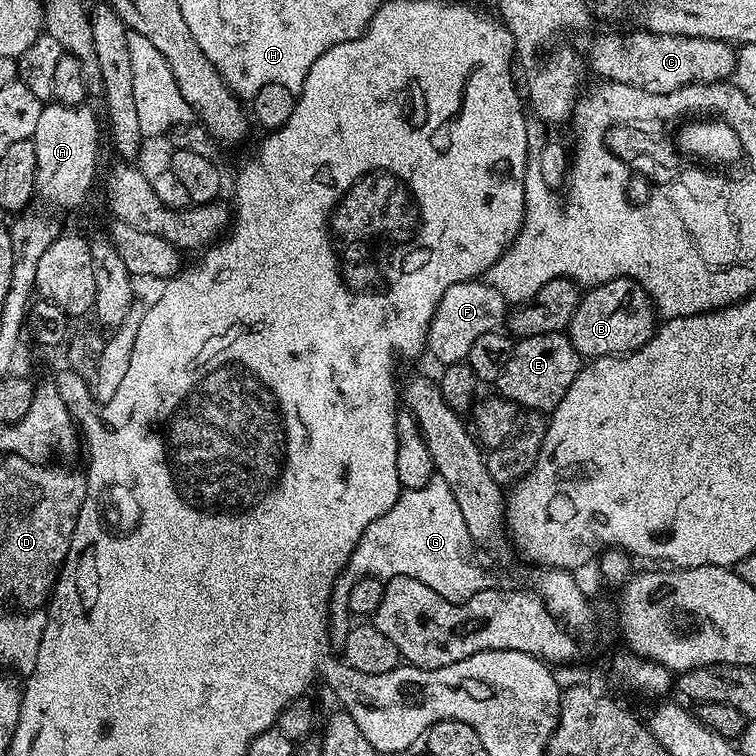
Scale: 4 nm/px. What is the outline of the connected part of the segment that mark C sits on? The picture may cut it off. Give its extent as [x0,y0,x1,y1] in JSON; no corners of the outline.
[586,31,736,94]

